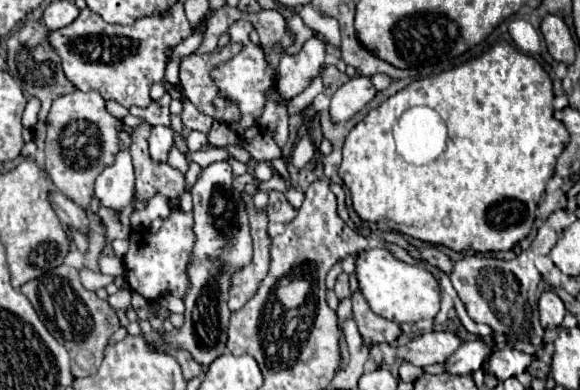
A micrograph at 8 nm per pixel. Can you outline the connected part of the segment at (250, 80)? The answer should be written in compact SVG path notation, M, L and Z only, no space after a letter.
M240 19L234 25L228 27L230 41L240 43L242 49L236 57L232 57L230 61L214 67L212 73L210 73L212 81L218 87L220 97L236 103L238 109L240 109L240 121L232 121L232 125L230 125L230 129L238 135L242 135L248 127L258 125L258 121L262 117L262 111L264 111L264 105L266 105L266 93L276 85L276 81L274 81L276 69L270 67L270 63L264 59L262 45L256 45L256 43L250 41L250 31L252 31L252 23L246 21L246 19Z

